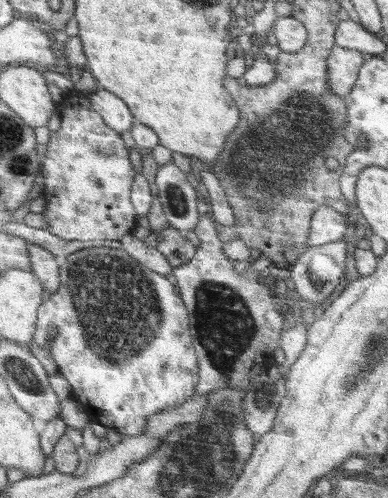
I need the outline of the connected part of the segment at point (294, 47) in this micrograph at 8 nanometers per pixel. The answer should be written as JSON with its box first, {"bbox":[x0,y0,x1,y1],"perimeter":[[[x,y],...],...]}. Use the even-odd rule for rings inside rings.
{"bbox":[270,17,307,53],"perimeter":[[[278,17],[272,27],[270,39],[282,52],[294,53],[306,43],[307,29],[295,17]]]}

